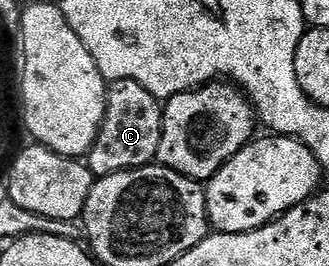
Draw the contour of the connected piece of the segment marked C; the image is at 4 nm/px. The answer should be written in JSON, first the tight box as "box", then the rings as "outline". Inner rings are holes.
{"box":[85,79,163,179],"outline":[[[133,79],[110,82],[107,91],[105,119],[85,164],[96,179],[117,175],[121,171],[140,169],[158,158],[163,138],[163,105],[141,83]]]}

